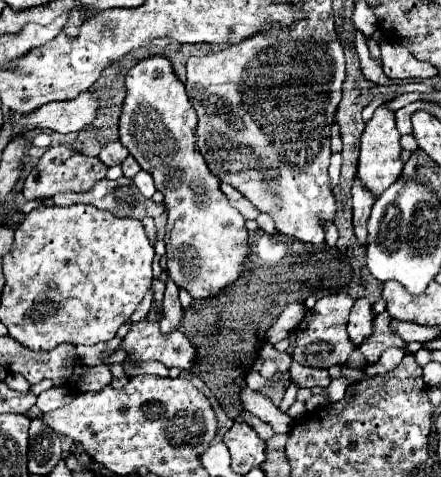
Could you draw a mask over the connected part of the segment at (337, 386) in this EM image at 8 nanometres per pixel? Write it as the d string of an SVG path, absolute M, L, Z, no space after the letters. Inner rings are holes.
M332 379L332 383L328 385L328 399L334 403L334 401L340 401L344 397L344 391L348 387L348 381L344 379Z

